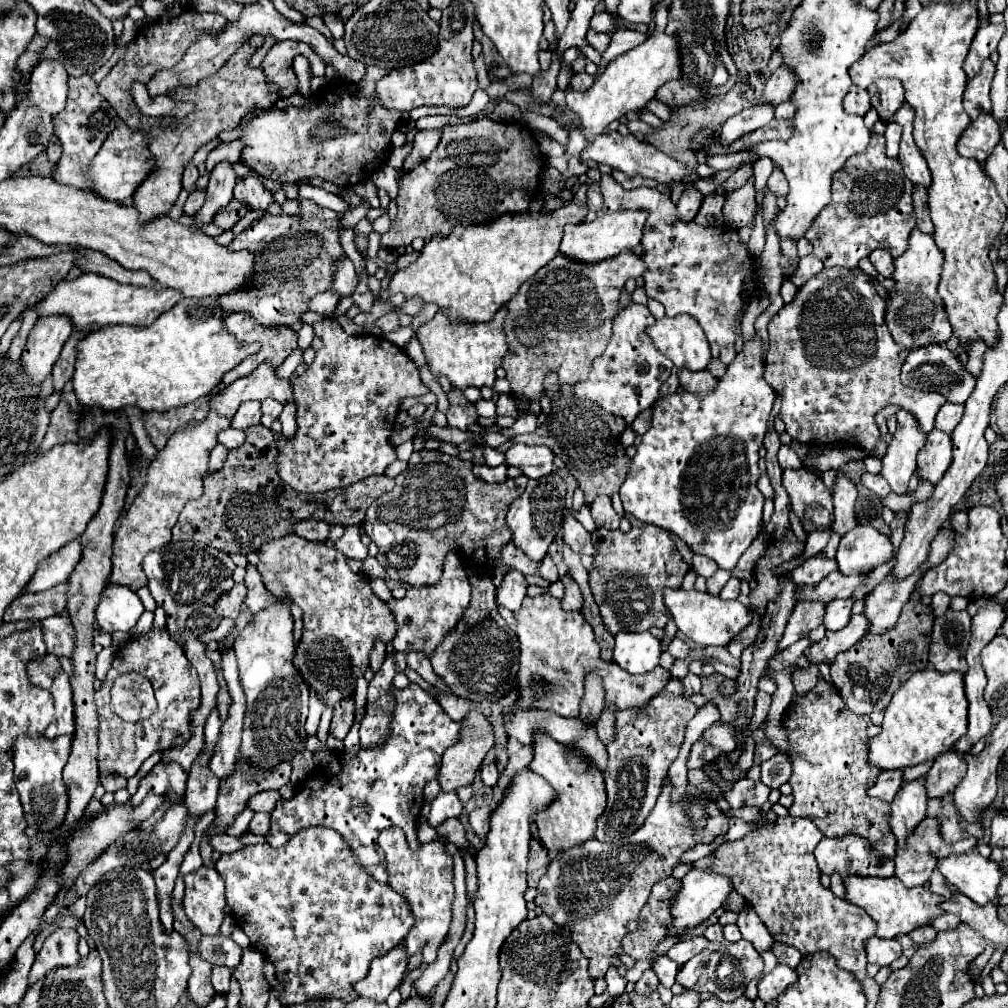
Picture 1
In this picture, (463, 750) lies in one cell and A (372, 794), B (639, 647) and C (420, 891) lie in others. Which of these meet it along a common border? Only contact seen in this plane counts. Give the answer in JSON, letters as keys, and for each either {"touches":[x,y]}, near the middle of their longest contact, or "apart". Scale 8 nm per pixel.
{"A":{"touches":[449,747]},"B":"apart","C":"apart"}

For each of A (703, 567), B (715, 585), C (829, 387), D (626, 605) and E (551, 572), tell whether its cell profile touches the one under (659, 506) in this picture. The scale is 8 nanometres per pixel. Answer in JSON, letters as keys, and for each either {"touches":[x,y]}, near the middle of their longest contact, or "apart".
{"A":{"touches":[708,557]},"B":{"touches":[725,569]},"C":{"touches":[766,380]},"D":{"touches":[658,526]},"E":"apart"}

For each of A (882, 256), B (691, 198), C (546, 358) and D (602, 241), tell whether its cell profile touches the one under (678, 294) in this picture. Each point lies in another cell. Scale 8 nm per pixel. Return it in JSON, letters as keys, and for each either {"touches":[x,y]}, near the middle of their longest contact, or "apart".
{"A":"apart","B":{"touches":[678,216]},"C":{"touches":[644,265]},"D":{"touches":[632,208]}}

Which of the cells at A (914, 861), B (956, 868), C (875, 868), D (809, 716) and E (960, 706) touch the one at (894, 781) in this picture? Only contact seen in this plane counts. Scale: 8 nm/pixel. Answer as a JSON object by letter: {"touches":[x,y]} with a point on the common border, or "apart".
{"A":"apart","B":"apart","C":"apart","D":{"touches":[875,797]},"E":{"touches":[892,769]}}

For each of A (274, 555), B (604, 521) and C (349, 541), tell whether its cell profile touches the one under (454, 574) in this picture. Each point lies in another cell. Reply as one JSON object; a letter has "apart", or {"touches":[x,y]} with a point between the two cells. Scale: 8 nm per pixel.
{"A":{"touches":[394,619]},"B":"apart","C":"apart"}

